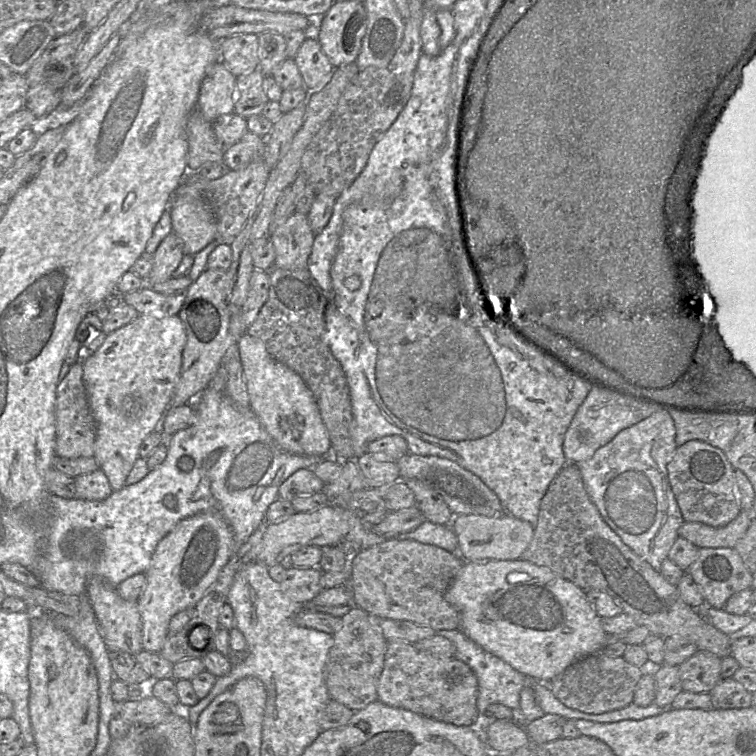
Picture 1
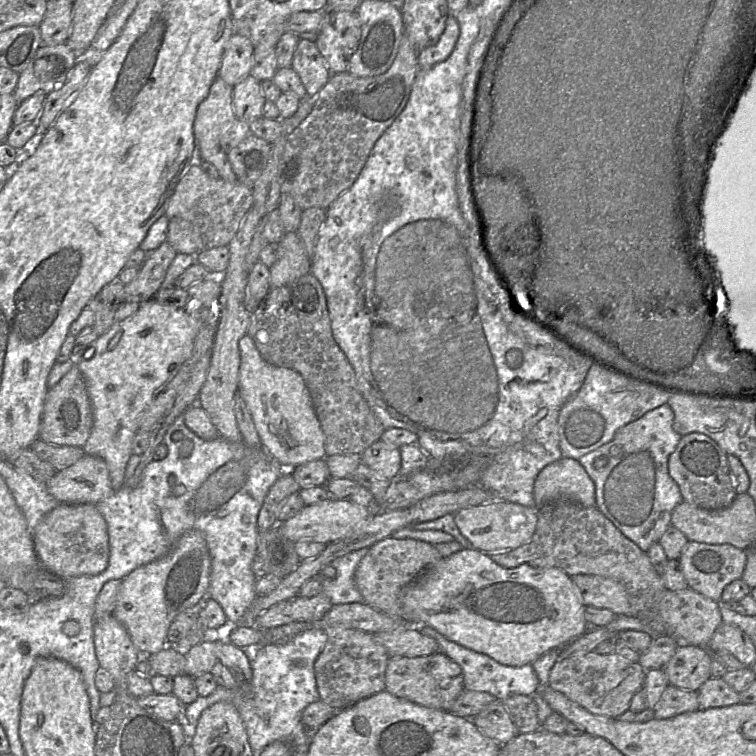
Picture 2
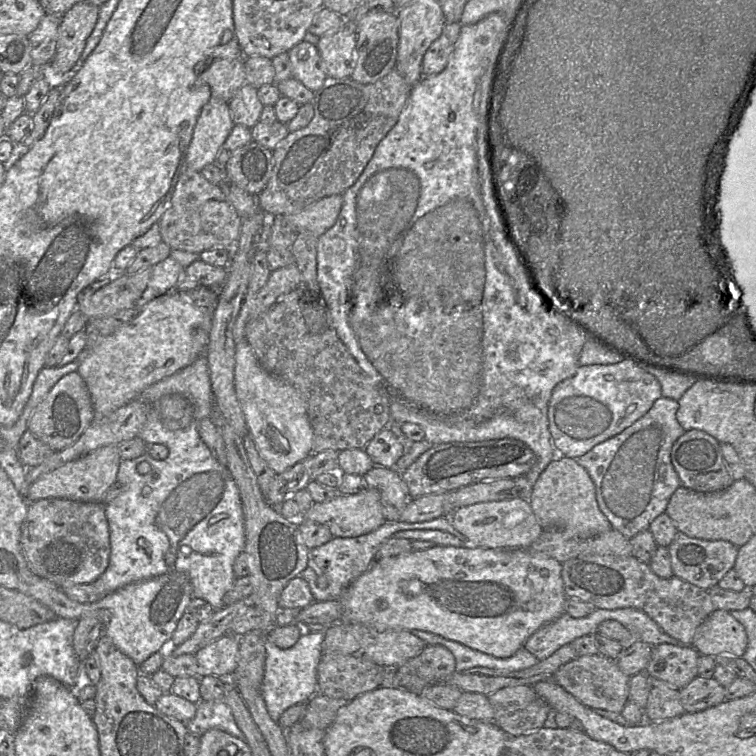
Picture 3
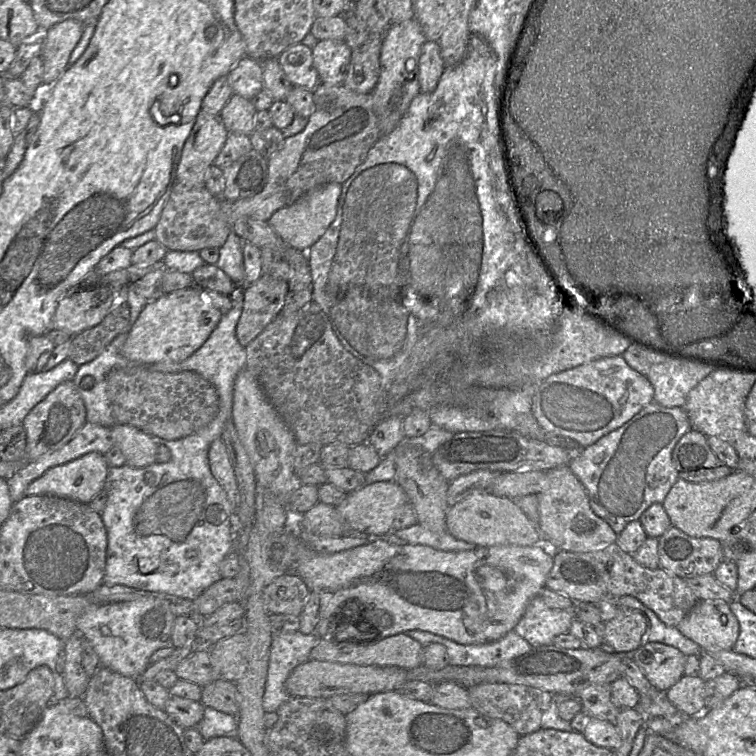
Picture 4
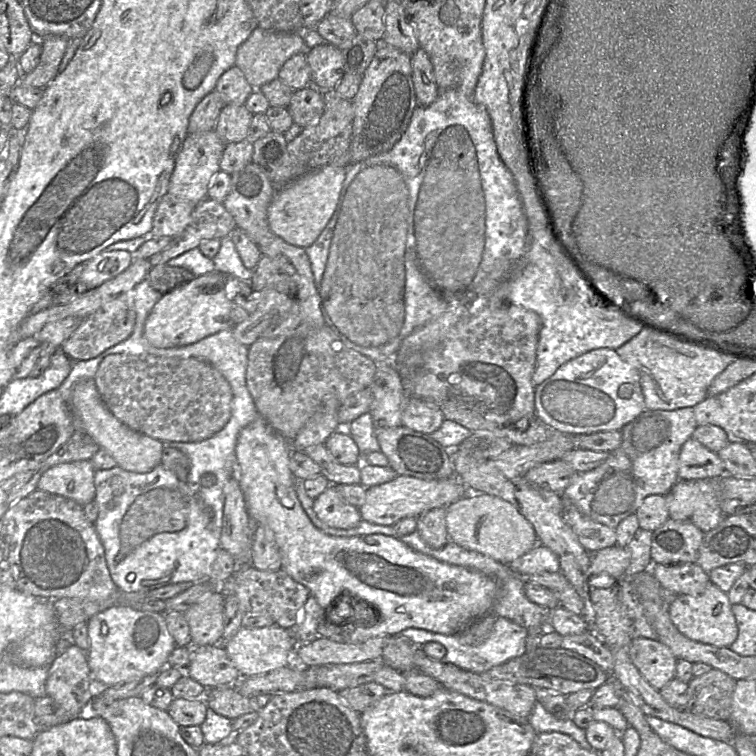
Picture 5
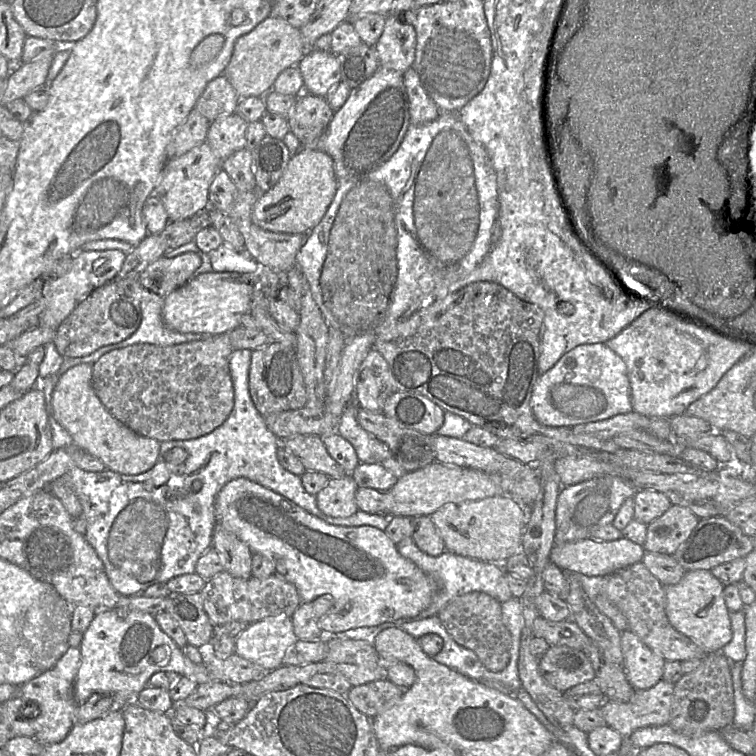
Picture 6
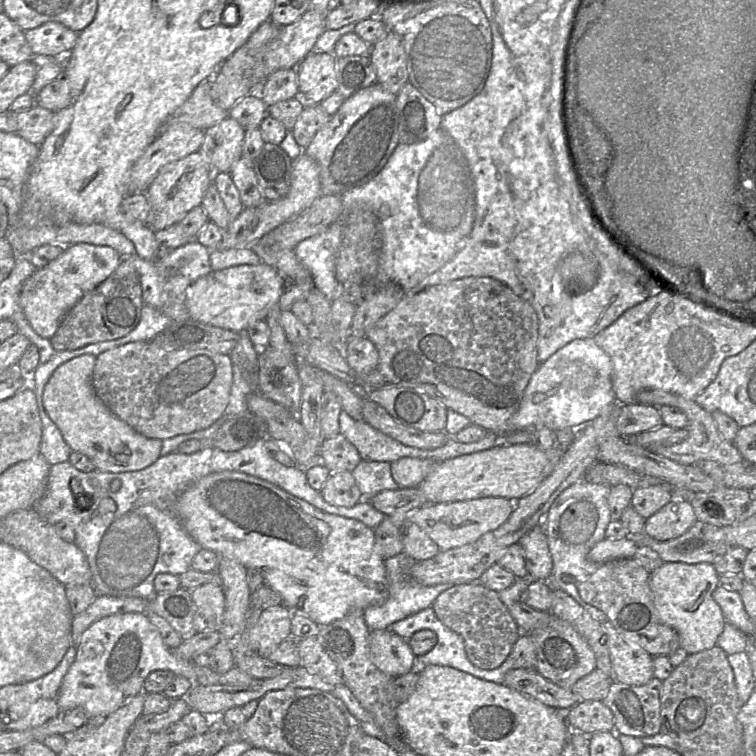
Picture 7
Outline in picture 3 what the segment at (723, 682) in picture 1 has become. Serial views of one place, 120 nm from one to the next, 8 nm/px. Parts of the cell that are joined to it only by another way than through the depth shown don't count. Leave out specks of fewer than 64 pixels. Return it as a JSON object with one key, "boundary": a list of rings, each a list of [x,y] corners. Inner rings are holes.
{"boundary":[[[697,676],[679,693],[686,713],[700,712],[726,701],[725,688],[714,678]]]}

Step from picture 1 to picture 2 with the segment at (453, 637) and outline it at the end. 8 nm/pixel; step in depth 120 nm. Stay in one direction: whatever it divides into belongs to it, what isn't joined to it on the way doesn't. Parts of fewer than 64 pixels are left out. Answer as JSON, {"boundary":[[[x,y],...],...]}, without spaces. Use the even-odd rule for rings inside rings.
{"boundary":[[[417,626],[423,635],[433,638],[438,646],[439,652],[457,663],[463,674],[464,689],[476,692],[488,693],[498,700],[505,700],[511,695],[536,695],[539,691],[539,681],[532,664],[521,667],[511,667],[498,663],[489,656],[465,648],[438,633],[432,627]]]}

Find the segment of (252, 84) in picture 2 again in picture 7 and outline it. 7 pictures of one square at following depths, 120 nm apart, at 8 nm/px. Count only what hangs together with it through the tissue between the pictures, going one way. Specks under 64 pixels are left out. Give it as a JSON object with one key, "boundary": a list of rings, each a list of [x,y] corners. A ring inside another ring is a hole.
{"boundary":[[[228,116],[204,131],[204,140],[199,151],[214,172],[229,173],[242,157],[244,135],[245,129]]]}

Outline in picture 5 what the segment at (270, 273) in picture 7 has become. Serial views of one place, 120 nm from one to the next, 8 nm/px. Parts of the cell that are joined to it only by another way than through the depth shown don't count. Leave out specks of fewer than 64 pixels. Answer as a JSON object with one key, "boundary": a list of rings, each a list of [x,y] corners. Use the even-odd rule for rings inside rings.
{"boundary":[[[215,270],[164,294],[146,319],[144,337],[147,341],[156,348],[182,347],[237,325],[231,318],[233,301],[227,296],[222,274]]]}

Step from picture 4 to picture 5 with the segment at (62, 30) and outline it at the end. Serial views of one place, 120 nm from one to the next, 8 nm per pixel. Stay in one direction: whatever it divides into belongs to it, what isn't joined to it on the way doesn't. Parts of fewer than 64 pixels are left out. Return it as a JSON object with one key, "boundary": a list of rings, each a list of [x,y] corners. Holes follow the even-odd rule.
{"boundary":[[[49,35],[41,40],[41,55],[37,66],[28,74],[22,74],[19,84],[45,88],[59,73],[59,65],[68,46],[69,39],[60,35]]]}

